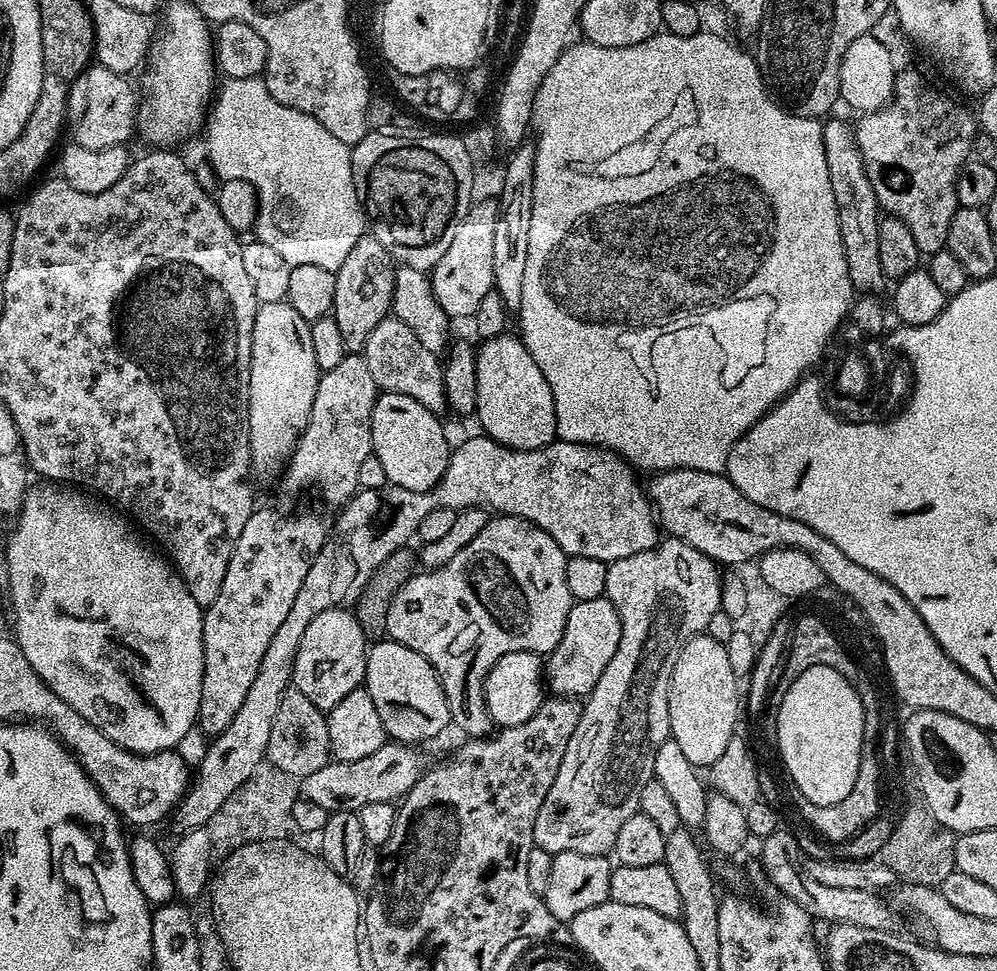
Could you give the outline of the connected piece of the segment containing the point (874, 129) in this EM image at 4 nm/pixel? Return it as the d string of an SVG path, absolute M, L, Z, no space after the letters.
M908 68L897 71L896 74L896 93L892 95L892 101L885 108L879 108L876 112L866 112L859 117L860 121L855 121L854 131L856 133L856 145L862 154L862 162L866 170L866 178L870 178L870 186L874 188L874 194L878 198L881 209L887 215L898 218L902 222L906 222L906 226L910 226L910 234L914 234L914 242L918 242L921 253L931 254L941 251L948 243L948 231L950 230L950 222L954 218L956 209L956 179L960 171L964 169L970 157L973 155L973 144L978 135L978 121L971 111L967 112L962 105L956 100L951 100L944 92L939 92L934 85L928 84L928 80L920 72Z

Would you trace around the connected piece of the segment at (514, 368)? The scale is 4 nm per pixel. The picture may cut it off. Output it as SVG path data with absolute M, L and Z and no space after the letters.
M501 334L483 341L475 349L476 353L476 411L474 419L480 423L479 431L502 446L514 450L538 450L545 448L556 434L556 411L554 410L554 394L550 390L550 382L538 370L538 362L530 354L523 339L519 335Z

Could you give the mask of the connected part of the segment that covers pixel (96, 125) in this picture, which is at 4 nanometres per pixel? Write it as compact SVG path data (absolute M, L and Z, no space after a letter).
M93 63L84 69L82 81L84 80L84 109L80 112L80 121L76 124L76 136L74 143L78 146L86 146L86 150L106 150L106 146L127 145L132 132L138 128L138 92L132 89L132 84L127 75L114 70L106 70L106 66Z

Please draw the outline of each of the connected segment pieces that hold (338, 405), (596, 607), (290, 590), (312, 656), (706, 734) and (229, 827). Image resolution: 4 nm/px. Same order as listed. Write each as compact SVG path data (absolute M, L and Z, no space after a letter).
M345 354L342 362L334 366L334 370L323 373L318 382L318 390L314 394L314 406L310 410L310 418L306 430L296 443L296 448L288 459L288 467L282 473L284 488L288 492L300 492L307 484L313 484L320 491L320 496L328 504L343 506L356 495L360 488L358 470L362 461L373 455L372 451L372 415L378 389L374 382L374 374L370 374L370 366L366 366L363 355Z
M607 596L575 601L566 618L566 630L562 630L562 642L543 661L547 691L556 698L587 698L602 678L602 670L610 666L621 638L620 615Z
M264 508L254 510L242 526L242 534L238 534L238 542L234 546L234 554L230 554L230 562L226 566L226 578L222 578L222 590L218 590L218 598L207 605L204 612L204 673L202 674L202 698L198 727L208 738L215 738L230 721L242 701L246 699L246 690L254 683L254 674L258 674L258 666L262 662L262 654L266 654L266 646L270 646L270 638L278 631L278 626L286 622L286 614L294 603L294 597L302 586L302 578L306 578L306 570L314 562L314 558L324 545L326 524L316 516L304 512L301 516L283 516L280 512L271 512Z
M348 608L322 610L318 618L306 626L306 634L302 634L302 642L298 642L298 650L294 658L292 683L295 688L314 706L327 710L338 706L346 694L361 687L364 683L368 648L362 634L362 626Z
M707 634L692 636L682 646L682 650L678 654L678 662L674 662L674 674L670 682L670 690L668 691L668 705L670 706L670 739L678 742L678 746L682 749L682 754L686 754L686 758L690 758L690 762L698 770L711 769L714 762L718 762L722 750L726 750L726 742L730 742L734 733L737 731L736 719L740 716L740 708L742 712L742 688L740 692L740 684L736 681L736 672L732 669L732 656L728 653L729 649L723 644L714 642L714 638L710 638Z
M260 764L254 774L210 818L206 829L210 836L213 857L222 860L234 849L250 842L285 839L291 825L293 802L300 796L300 781L299 777L286 774L272 764Z

